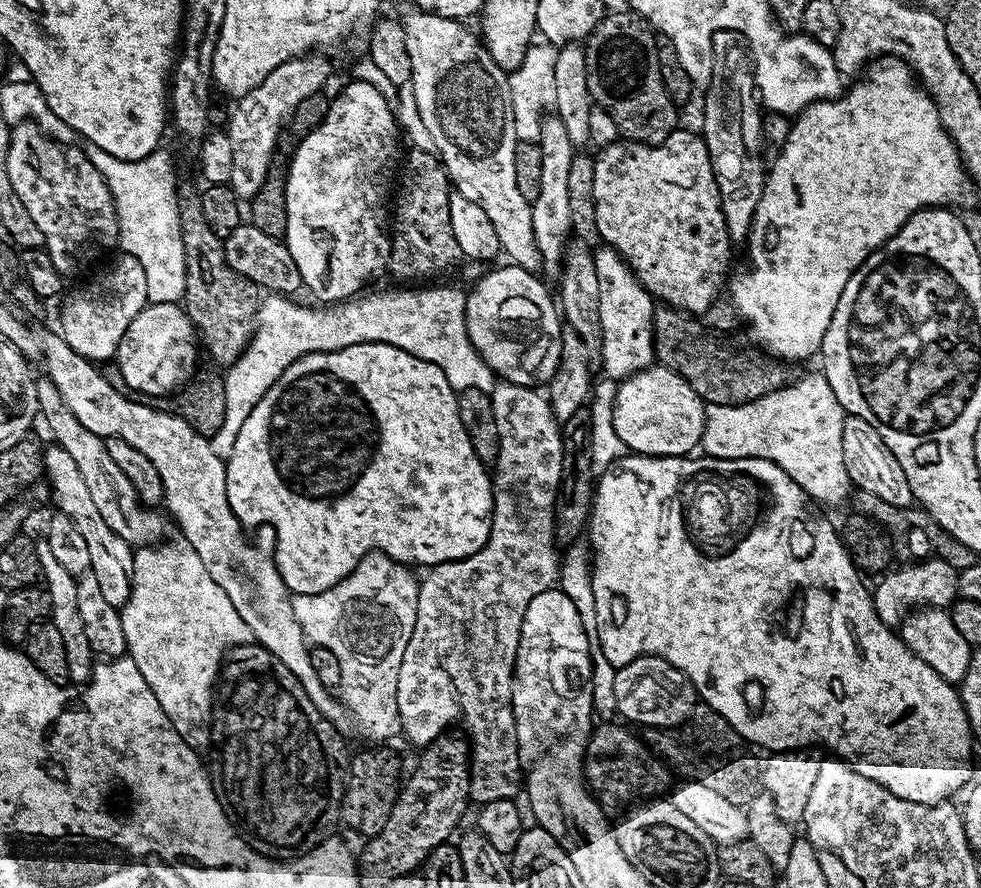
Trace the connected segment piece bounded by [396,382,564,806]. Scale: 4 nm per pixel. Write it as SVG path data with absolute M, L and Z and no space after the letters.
M500 382L493 387L491 393L492 405L494 406L494 422L498 422L498 434L500 435L500 445L498 446L498 458L494 465L494 471L491 473L492 478L492 525L490 526L490 534L488 535L488 541L482 546L482 550L478 550L473 556L467 556L461 560L447 560L441 564L431 565L427 569L428 577L425 580L419 581L420 593L418 594L418 602L416 603L416 622L417 625L414 631L410 634L410 642L406 642L406 650L402 654L402 666L398 666L398 682L396 683L396 697L398 698L398 714L400 715L400 730L403 739L408 739L412 744L418 744L418 746L425 746L434 743L434 741L442 735L445 735L449 731L448 728L451 724L456 724L461 720L462 723L468 727L467 735L470 737L471 744L471 775L472 775L472 790L471 799L477 800L477 805L483 806L490 802L498 802L499 800L510 800L515 801L516 795L521 795L522 792L522 765L520 763L520 755L518 754L518 742L516 741L516 727L514 726L514 714L512 713L512 669L516 663L516 651L518 650L518 642L520 641L520 635L522 634L522 618L526 618L526 606L530 606L533 598L538 598L538 594L542 594L546 589L553 587L559 581L560 578L560 567L562 565L562 556L558 551L556 553L556 547L558 547L558 541L556 539L556 495L560 489L560 479L562 478L562 454L564 453L564 437L562 435L561 427L558 425L556 417L552 413L552 408L548 404L548 397L543 391L537 390L536 388L523 388L521 384L510 384L507 382Z

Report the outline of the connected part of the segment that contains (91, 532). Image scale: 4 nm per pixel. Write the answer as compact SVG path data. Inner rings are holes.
M52 442L44 450L44 476L50 485L50 496L58 507L59 515L68 516L74 526L78 526L82 533L82 539L86 542L86 547L90 550L90 575L98 578L98 583L102 594L110 601L110 606L123 609L132 593L132 571L134 570L133 545L127 544L110 526L106 526L102 514L98 514L98 509L93 501L90 490L86 486L82 474L78 471L78 466L74 463L74 458L66 454L59 444Z

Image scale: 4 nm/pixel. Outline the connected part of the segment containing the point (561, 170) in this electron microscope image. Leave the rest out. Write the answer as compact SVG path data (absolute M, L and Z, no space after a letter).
M554 114L545 115L540 122L538 143L541 148L541 181L535 188L534 199L531 201L532 221L534 222L534 242L540 251L540 258L545 269L549 268L553 274L559 273L566 251L566 245L570 240L572 227L570 226L570 197L568 189L568 175L570 174L570 162L574 155L574 149L570 137L566 135L566 126Z

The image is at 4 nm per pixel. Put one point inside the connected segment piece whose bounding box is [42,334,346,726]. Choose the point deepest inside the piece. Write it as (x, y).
(193, 480)

